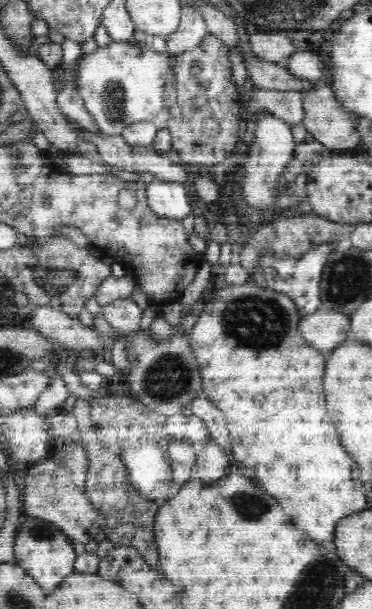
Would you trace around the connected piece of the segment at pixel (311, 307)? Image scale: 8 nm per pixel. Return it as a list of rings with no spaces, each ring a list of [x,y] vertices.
[[[326,243],[313,248],[313,250],[309,250],[307,254],[303,254],[299,258],[275,258],[272,252],[268,252],[268,250],[263,252],[259,266],[263,269],[263,275],[267,280],[267,287],[275,292],[286,294],[295,303],[296,311],[299,315],[313,314],[322,306],[320,282],[323,270],[325,270],[328,254],[335,251],[337,247],[337,243]]]

